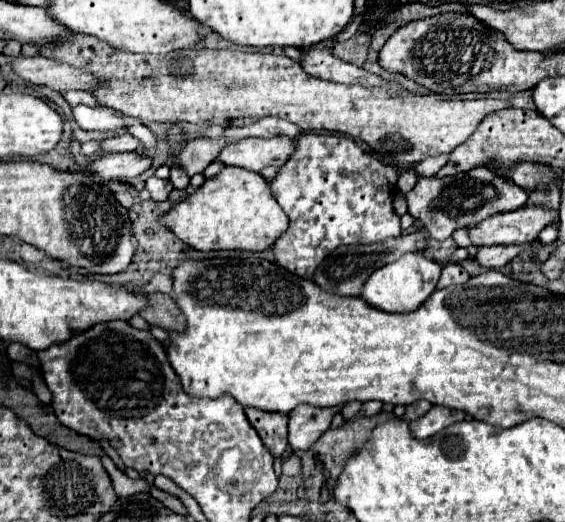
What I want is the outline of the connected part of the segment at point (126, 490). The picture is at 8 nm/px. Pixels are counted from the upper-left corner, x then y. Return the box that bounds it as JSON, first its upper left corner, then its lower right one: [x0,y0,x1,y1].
[102,456,152,498]

